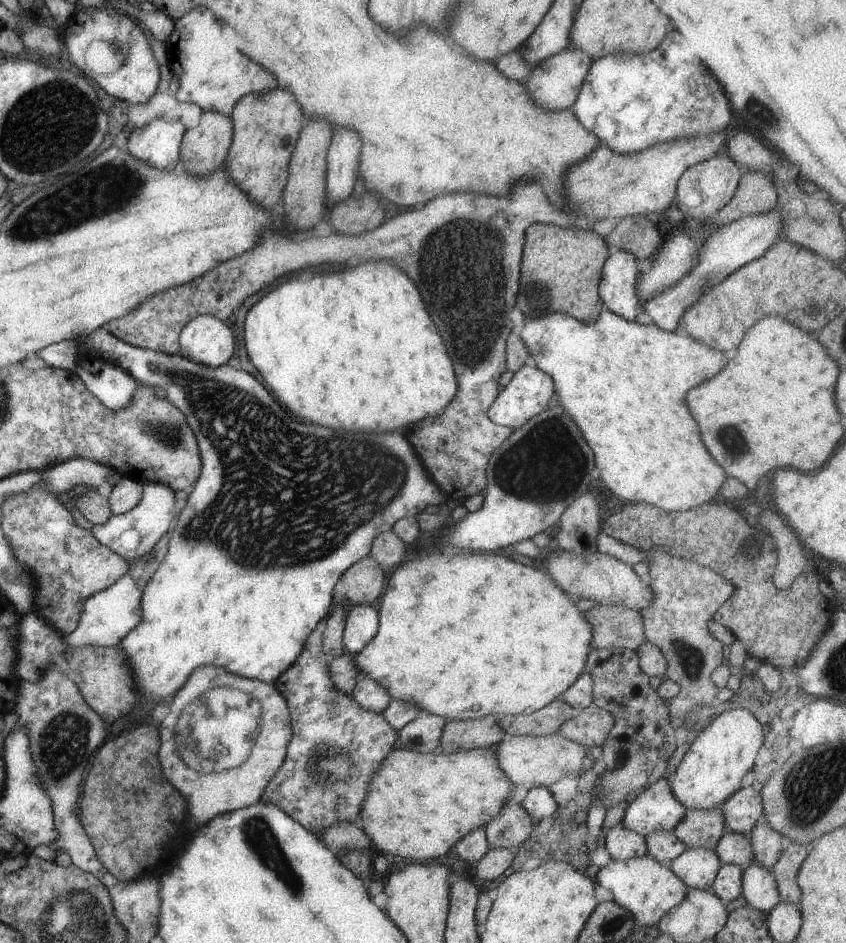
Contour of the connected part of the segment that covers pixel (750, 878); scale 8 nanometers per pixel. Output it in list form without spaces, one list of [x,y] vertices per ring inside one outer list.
[[[753,862],[742,871],[741,896],[747,905],[768,913],[778,902],[778,886],[770,870]]]

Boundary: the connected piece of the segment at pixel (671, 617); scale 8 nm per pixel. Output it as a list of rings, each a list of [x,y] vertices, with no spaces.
[[[659,548],[649,549],[645,552],[650,556],[648,576],[654,597],[650,605],[647,608],[641,609],[639,613],[642,618],[644,640],[657,646],[665,655],[666,669],[663,678],[671,679],[678,686],[676,695],[667,701],[670,725],[675,730],[684,726],[684,719],[693,709],[704,706],[713,707],[718,703],[715,695],[720,688],[714,685],[710,674],[714,671],[714,668],[717,668],[723,662],[723,646],[709,632],[707,621],[719,608],[719,605],[723,604],[723,601],[730,595],[731,584],[723,580],[723,577],[719,576],[719,574],[707,567],[698,565],[692,560],[674,557]]]

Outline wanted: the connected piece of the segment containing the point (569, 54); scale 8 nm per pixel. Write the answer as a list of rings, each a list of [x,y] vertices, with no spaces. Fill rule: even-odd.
[[[565,47],[554,55],[544,58],[531,69],[529,86],[525,82],[525,90],[529,90],[531,100],[535,100],[535,104],[539,108],[545,108],[545,110],[569,108],[576,99],[580,84],[583,82],[583,77],[587,74],[588,66],[592,61],[584,52]]]

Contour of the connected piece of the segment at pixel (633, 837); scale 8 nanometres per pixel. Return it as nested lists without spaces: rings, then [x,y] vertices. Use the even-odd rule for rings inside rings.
[[[611,827],[603,837],[605,850],[611,860],[630,859],[647,854],[644,838],[625,827]]]

